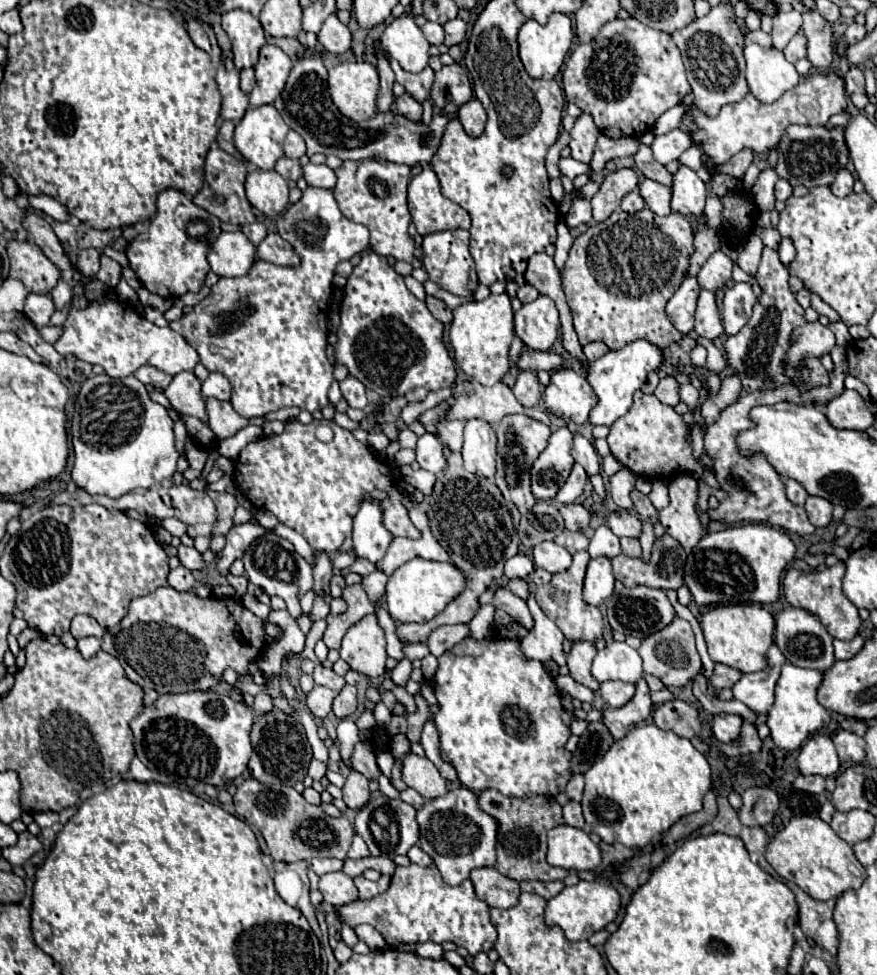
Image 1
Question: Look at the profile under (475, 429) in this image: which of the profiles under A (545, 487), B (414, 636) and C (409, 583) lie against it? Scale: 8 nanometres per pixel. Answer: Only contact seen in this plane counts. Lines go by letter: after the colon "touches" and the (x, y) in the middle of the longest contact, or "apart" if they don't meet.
A: apart
B: touches (470, 471)
C: apart

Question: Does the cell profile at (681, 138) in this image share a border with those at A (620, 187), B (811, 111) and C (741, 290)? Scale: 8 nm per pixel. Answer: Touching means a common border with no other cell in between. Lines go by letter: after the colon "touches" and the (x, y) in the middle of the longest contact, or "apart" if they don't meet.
A: apart
B: touches (692, 137)
C: apart

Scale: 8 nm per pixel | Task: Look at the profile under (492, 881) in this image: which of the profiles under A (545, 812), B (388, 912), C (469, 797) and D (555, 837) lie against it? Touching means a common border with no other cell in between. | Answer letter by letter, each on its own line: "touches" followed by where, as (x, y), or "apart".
A: touches (506, 875)
B: touches (476, 894)
C: touches (478, 867)
D: apart

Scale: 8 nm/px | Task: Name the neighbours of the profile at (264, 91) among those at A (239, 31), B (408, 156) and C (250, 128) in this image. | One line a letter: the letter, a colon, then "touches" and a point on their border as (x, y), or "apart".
A: touches (259, 54)
B: touches (285, 82)
C: touches (262, 105)

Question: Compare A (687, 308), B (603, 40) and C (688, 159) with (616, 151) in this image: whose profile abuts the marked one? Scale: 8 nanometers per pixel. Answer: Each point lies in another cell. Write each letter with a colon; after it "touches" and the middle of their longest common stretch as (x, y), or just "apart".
A: apart
B: touches (620, 137)
C: apart

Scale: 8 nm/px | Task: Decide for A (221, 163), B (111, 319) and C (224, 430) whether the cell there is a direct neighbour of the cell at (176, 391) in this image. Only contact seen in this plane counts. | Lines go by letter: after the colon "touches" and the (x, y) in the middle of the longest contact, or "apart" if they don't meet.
A: apart
B: touches (182, 371)
C: touches (205, 410)

